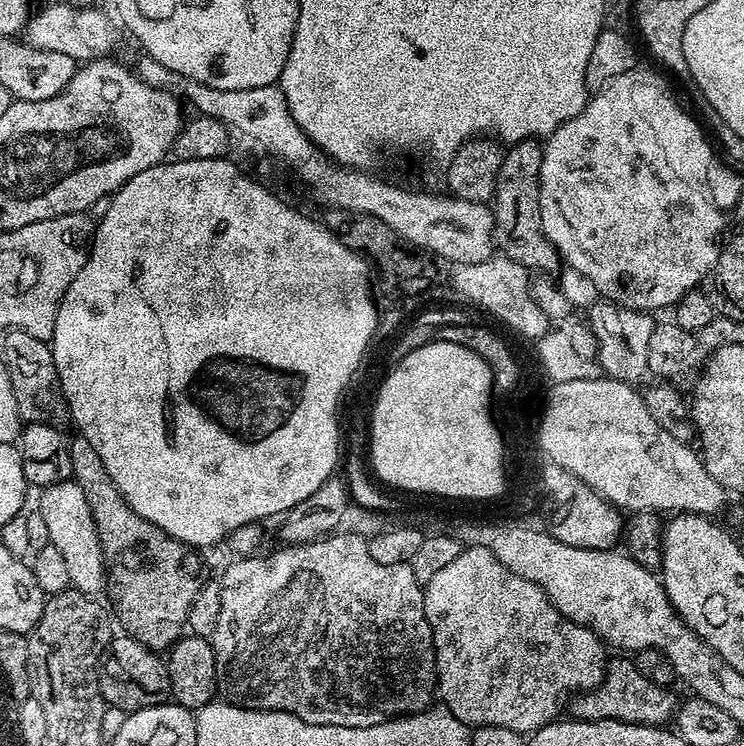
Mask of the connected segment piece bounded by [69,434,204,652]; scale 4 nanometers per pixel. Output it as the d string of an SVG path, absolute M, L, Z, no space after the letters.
M73 435L69 450L73 479L82 486L94 514L100 545L108 552L106 582L118 618L126 626L127 635L155 652L165 651L183 635L190 606L204 583L201 555L142 518L126 503L102 466L98 452L84 436Z

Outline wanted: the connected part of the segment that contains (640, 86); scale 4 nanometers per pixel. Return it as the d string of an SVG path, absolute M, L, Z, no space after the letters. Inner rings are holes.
M633 70L614 78L604 87L591 93L588 104L570 122L558 126L543 141L542 170L540 171L540 225L546 238L556 247L561 261L569 269L585 274L594 281L601 295L615 303L640 311L655 312L658 308L673 307L690 289L697 287L716 265L726 232L726 216L723 211L712 212L704 200L684 200L684 188L672 180L672 172L664 165L659 148L656 148L656 124L668 124L668 120L680 120L681 105L676 105L668 84L656 72Z

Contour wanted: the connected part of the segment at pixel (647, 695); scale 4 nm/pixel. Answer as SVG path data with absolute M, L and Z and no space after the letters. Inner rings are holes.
M609 659L600 685L571 697L571 715L577 720L621 720L627 724L667 725L678 707L677 697L672 697L665 685L642 678L636 669L635 659L624 659L628 660Z

